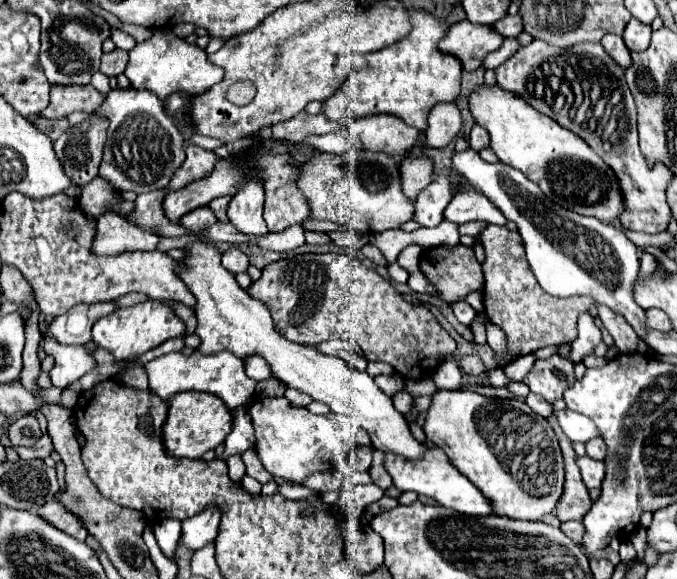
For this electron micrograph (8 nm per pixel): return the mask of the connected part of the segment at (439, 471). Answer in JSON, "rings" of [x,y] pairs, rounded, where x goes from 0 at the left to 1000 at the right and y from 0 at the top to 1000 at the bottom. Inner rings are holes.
{"rings":[[[644,770],[632,774],[632,781],[626,781],[617,794],[603,794],[603,791],[597,791],[591,784],[570,781],[567,784],[567,808],[579,822],[582,839],[591,850],[609,846],[614,853],[635,857],[647,870],[653,870],[659,877],[671,877],[671,881],[677,881],[682,888],[691,888],[691,891],[718,891],[718,888],[727,888],[727,874],[721,870],[721,864],[715,860],[715,853],[688,822],[682,822],[668,805],[668,798],[656,784],[656,777],[650,777]]]}

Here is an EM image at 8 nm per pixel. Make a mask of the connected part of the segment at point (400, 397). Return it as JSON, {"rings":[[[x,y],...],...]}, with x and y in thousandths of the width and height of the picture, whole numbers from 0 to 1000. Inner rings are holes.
{"rings":[[[591,674],[588,680],[582,680],[579,691],[582,691],[582,701],[597,717],[606,713],[609,705],[612,705],[612,684],[603,680],[600,674]]]}

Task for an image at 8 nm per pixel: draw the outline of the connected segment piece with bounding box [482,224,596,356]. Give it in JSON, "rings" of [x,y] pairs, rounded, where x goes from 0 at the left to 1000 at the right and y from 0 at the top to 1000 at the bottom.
{"rings":[[[721,387],[712,401],[712,421],[718,432],[715,466],[715,532],[727,560],[739,563],[747,573],[750,601],[756,611],[771,615],[792,608],[804,598],[827,598],[851,587],[851,553],[860,539],[869,539],[880,522],[871,511],[845,511],[845,515],[818,515],[804,504],[780,463],[774,442],[774,418],[765,401],[750,397],[747,390]]]}

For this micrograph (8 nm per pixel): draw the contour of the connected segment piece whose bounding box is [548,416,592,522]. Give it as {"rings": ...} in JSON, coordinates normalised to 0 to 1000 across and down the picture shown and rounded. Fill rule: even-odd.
{"rings":[[[812,718],[809,722],[812,732],[818,736],[824,756],[827,756],[827,774],[833,784],[833,805],[836,805],[836,836],[833,836],[833,857],[827,860],[827,870],[821,877],[821,888],[827,895],[827,902],[839,902],[839,898],[860,898],[866,891],[866,884],[874,874],[871,853],[857,826],[857,812],[848,798],[851,784],[842,770],[842,760],[827,746],[827,739],[821,739],[821,722]]]}

